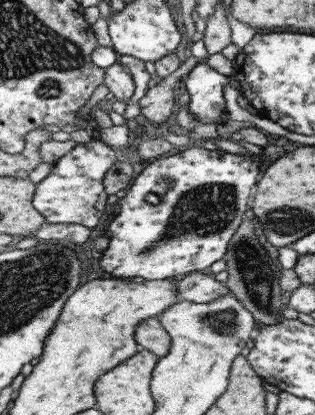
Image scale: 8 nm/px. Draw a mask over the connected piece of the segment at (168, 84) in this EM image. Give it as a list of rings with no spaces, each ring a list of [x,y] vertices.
[[[190,55],[174,70],[160,78],[154,86],[147,89],[145,94],[138,101],[141,116],[144,116],[152,124],[159,127],[160,123],[165,123],[171,110],[175,106],[172,88],[175,82],[181,78],[183,74],[187,74],[198,62],[198,58]]]

